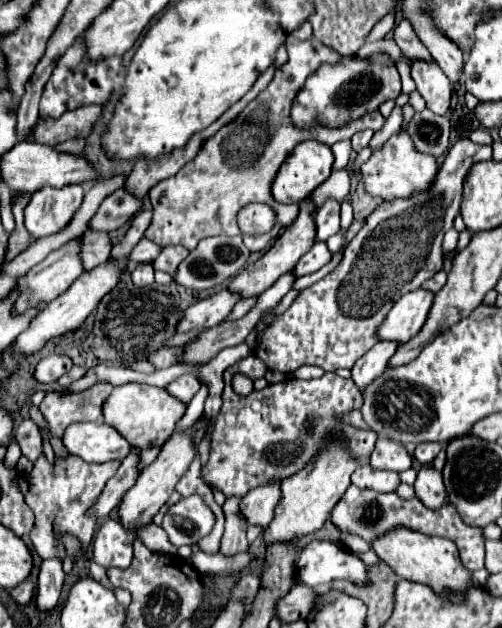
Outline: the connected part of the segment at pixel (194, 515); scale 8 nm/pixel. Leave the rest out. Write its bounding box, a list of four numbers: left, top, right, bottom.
[162,494,214,546]

